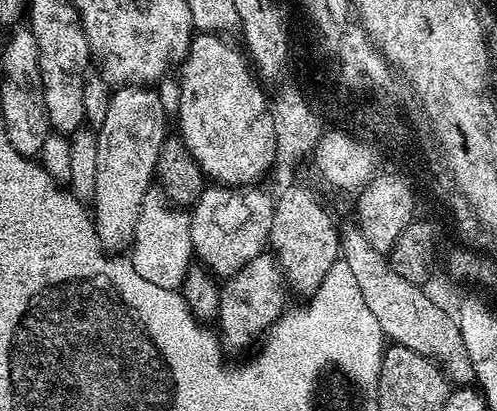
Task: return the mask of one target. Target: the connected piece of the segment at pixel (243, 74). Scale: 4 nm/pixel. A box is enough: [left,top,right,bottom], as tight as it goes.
[178,32,277,186]

